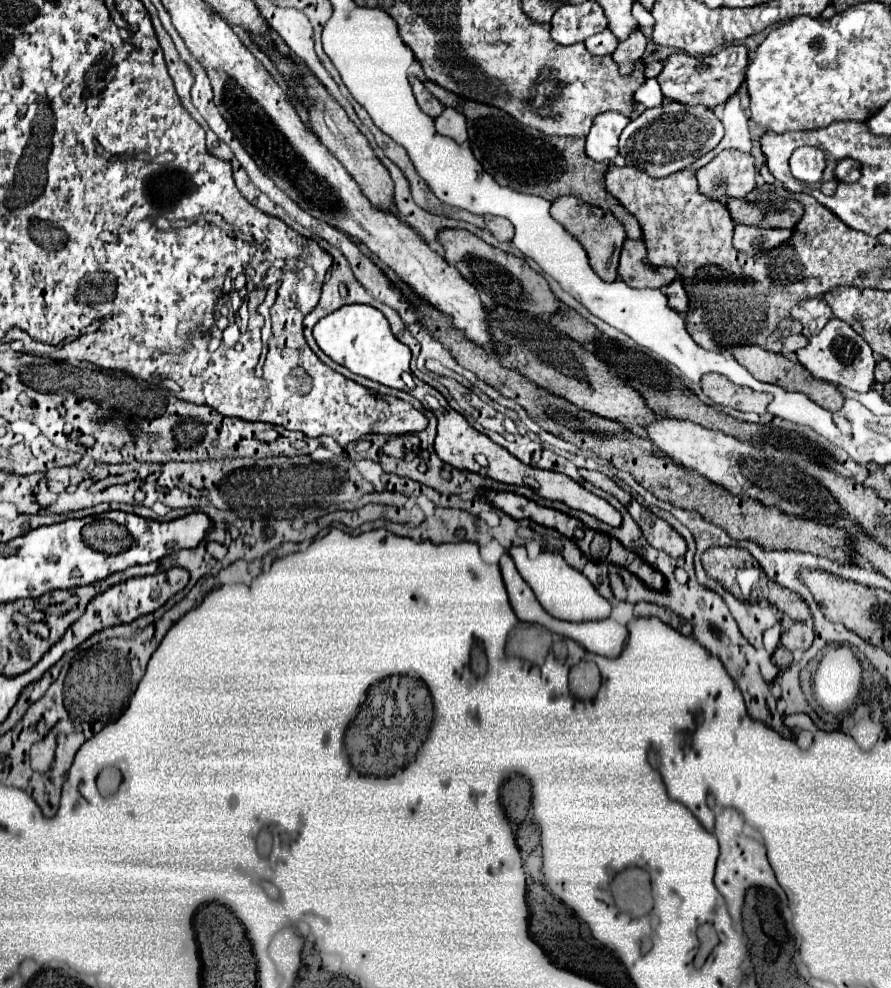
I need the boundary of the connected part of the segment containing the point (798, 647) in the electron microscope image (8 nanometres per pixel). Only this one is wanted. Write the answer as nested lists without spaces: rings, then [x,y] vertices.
[[[794,622],[790,630],[782,634],[782,646],[790,652],[804,652],[814,640],[814,628],[808,622]]]

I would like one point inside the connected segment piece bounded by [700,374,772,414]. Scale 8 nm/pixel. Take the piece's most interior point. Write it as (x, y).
(719, 389)

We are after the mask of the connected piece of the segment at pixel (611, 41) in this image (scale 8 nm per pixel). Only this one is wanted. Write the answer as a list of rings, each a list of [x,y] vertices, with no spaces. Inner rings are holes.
[[[606,28],[604,32],[590,36],[584,44],[586,44],[586,50],[588,50],[590,54],[606,56],[606,54],[612,54],[612,52],[614,52],[618,40],[616,40],[616,38],[612,36],[612,32],[608,32],[608,28]]]

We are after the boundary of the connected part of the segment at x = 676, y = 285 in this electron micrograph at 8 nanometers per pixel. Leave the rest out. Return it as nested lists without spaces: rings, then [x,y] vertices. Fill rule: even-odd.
[[[676,278],[672,284],[666,286],[666,296],[668,296],[668,306],[680,314],[684,314],[688,310],[688,296],[682,288],[682,280]]]

